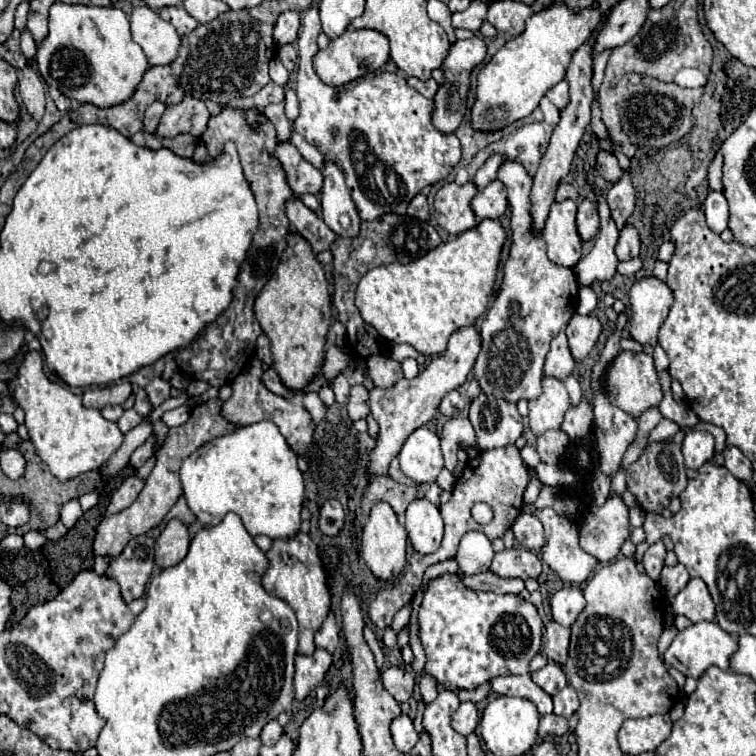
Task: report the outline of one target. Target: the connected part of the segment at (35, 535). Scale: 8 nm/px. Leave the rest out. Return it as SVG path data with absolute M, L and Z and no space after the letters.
M27 532L23 536L23 542L25 542L27 550L37 550L37 548L41 548L45 544L45 536L41 536L39 532Z

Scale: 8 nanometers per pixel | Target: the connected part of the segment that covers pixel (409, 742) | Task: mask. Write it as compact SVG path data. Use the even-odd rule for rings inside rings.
M401 714L391 722L391 736L393 736L397 750L401 750L401 752L409 752L419 740L419 734L415 732L413 722L407 714Z

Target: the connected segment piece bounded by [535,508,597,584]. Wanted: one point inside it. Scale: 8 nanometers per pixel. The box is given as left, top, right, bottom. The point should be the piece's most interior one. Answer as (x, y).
(561, 552)

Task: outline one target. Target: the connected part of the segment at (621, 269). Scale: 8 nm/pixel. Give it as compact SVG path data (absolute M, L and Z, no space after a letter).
M631 258L631 260L627 260L627 262L621 262L621 264L617 266L617 272L623 274L623 276L633 276L637 270L641 270L641 266L643 266L641 258Z

